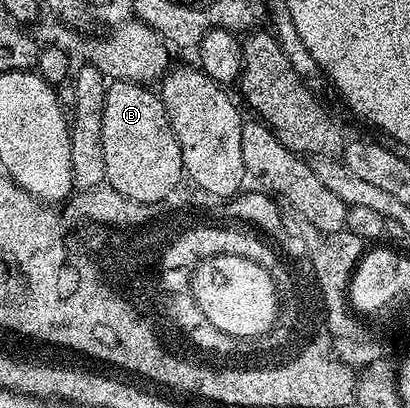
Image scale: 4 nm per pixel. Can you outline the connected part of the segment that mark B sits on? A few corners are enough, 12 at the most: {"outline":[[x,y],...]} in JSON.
{"outline":[[116,81],[102,109],[107,186],[142,183],[179,173],[164,100]]}

